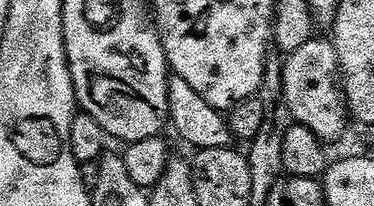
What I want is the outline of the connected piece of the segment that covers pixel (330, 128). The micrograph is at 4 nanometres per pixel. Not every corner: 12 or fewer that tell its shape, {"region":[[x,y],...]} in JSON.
{"region":[[314,37],[284,63],[283,106],[325,144],[350,107],[336,45]]}

